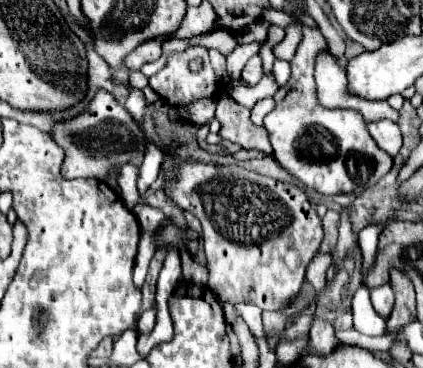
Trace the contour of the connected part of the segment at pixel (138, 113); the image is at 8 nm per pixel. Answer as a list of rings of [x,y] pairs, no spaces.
[[[130,88],[130,96],[126,100],[126,110],[132,114],[132,118],[138,122],[138,126],[144,126],[144,94],[140,90]]]

